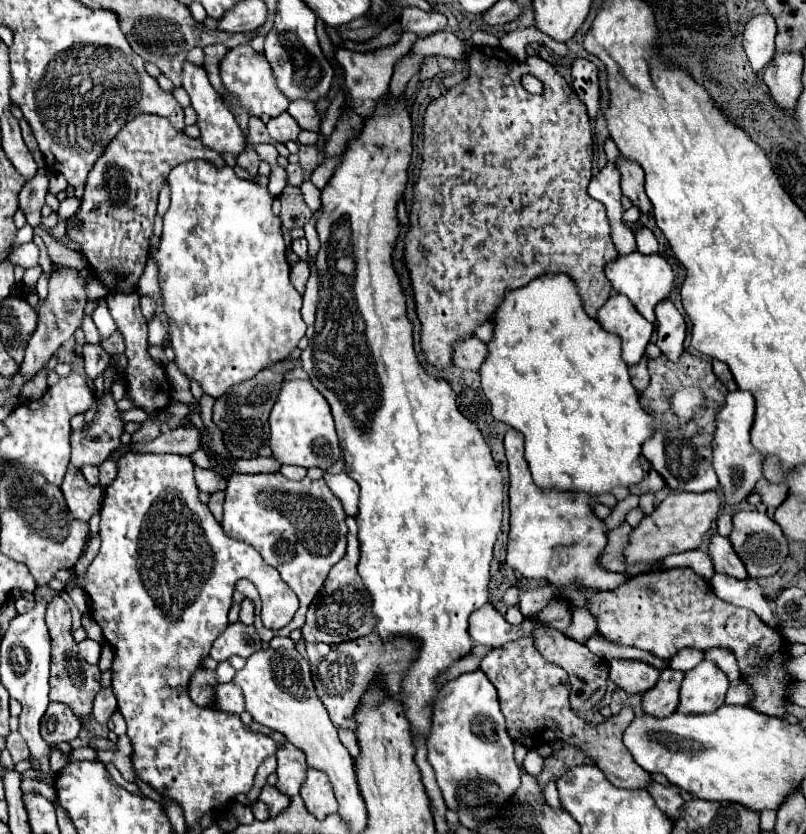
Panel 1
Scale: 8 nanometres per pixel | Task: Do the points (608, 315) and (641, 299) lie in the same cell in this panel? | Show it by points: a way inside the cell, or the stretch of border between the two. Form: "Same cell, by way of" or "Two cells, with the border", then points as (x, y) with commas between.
Two cells, with the border (614, 293), (625, 295), (630, 299), (632, 305), (648, 321), (655, 325), (650, 340), (651, 343)

